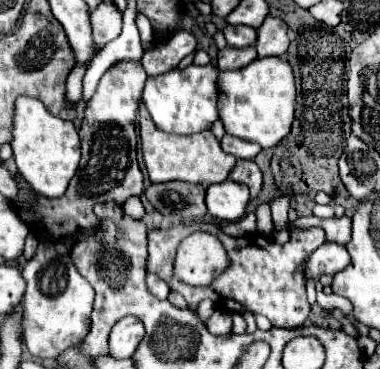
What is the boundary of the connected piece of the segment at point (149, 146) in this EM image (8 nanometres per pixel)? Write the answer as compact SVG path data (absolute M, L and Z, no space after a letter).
M142 99L138 103L138 115L140 115L140 139L142 139L142 155L148 169L148 177L152 183L164 183L164 181L186 181L186 183L198 183L202 187L222 183L228 179L232 167L236 165L234 155L228 155L222 151L218 139L212 135L212 131L200 131L194 135L170 135L160 131L146 111Z

